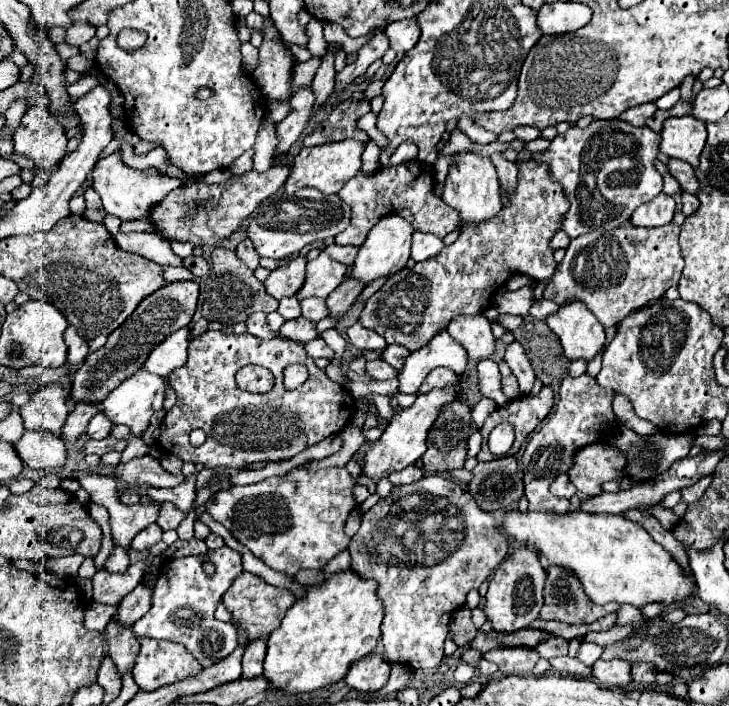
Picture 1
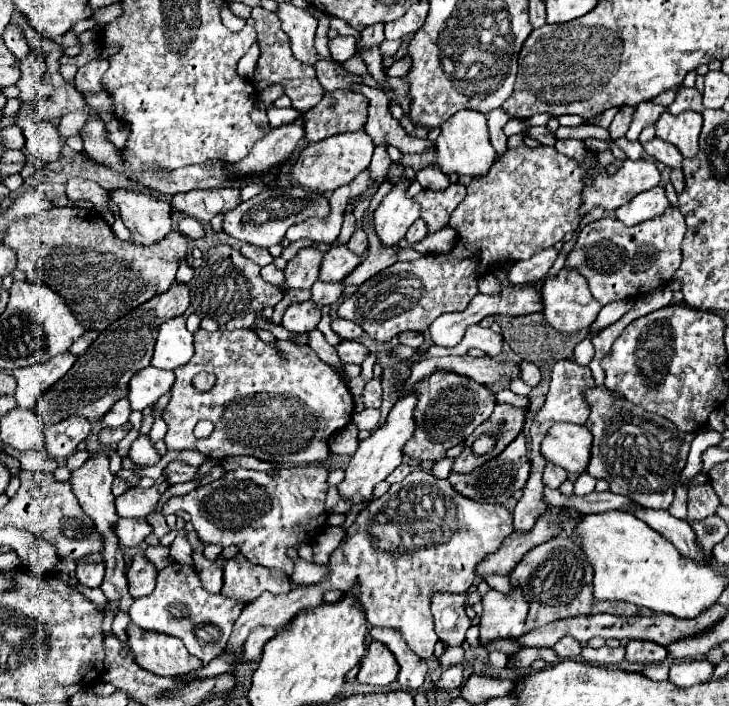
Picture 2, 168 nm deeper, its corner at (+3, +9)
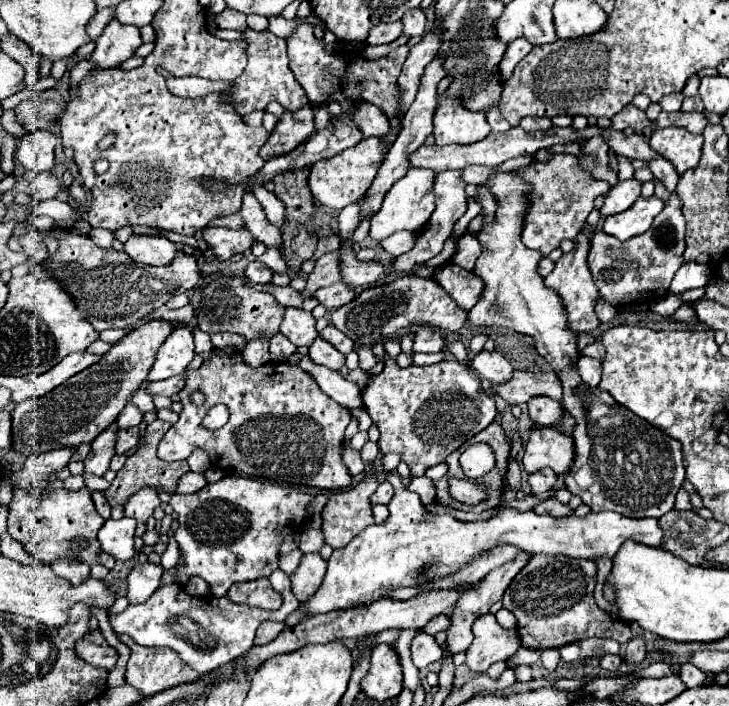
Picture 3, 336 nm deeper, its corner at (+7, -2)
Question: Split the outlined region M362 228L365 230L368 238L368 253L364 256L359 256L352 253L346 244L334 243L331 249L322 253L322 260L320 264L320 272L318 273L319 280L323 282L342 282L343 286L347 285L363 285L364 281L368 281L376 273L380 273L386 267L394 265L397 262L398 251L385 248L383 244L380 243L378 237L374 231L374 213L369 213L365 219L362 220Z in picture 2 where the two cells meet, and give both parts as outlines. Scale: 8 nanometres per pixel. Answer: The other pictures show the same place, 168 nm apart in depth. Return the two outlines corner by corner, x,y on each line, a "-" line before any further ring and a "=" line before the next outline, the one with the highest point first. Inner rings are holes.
369,213
362,221
362,228
368,238
368,253
365,257
362,256
361,264
357,265
347,277
343,278
343,286
363,285
364,281
368,281
373,275
380,273
386,267
394,265
398,260
398,251
385,248
378,240
374,231
374,213
=
334,243
331,249
322,253
319,280
323,282
343,282
343,278
352,273
361,264
362,256
352,253
346,244

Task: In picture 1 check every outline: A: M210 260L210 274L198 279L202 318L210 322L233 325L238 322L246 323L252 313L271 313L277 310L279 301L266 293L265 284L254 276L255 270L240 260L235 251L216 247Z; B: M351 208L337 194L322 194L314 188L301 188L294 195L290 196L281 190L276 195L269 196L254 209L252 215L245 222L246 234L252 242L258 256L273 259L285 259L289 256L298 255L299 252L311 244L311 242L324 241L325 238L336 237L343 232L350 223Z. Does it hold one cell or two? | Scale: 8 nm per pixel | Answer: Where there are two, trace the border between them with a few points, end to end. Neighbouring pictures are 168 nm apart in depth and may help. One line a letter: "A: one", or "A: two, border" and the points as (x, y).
A: one
B: one

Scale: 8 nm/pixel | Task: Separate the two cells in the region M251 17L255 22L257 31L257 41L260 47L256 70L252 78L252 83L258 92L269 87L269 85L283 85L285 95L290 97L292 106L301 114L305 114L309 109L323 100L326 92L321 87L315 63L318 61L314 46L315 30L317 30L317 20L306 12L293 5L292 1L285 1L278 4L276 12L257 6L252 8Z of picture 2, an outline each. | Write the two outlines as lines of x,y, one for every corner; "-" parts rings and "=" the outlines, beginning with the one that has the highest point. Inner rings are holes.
285,1
278,4
276,10
281,28
291,43
293,56
299,61
314,65
318,61
314,46
315,30
317,30
317,20
306,12
293,5
292,1
=
257,6
252,8
251,17
255,22
256,40
260,47
260,56
252,78
256,90
262,92
262,89
269,87
269,85
280,84
283,85
284,94
290,97
293,108
300,111
301,114
315,108
315,105
323,100
323,95
326,92
319,83
315,66
299,61
293,56
289,37
281,28
281,22
278,21
276,12

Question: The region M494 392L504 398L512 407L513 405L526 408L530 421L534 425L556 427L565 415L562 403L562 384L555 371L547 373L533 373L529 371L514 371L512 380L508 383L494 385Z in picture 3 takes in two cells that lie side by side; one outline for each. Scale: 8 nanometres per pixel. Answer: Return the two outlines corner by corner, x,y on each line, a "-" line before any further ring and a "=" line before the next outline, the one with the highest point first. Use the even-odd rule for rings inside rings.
514,371
512,380
508,383
494,385
494,392
513,405
525,408
529,400
539,396
562,400
562,384
555,371
533,373
529,371
=
547,396
529,400
525,408
534,425
544,425
549,428
558,426
565,415
562,403

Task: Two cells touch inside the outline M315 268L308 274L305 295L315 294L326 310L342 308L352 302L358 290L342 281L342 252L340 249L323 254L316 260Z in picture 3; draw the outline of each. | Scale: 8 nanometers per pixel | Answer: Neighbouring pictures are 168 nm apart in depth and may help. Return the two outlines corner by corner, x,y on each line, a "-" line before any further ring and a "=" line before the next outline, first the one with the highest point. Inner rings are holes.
340,249
327,252
316,261
315,268
306,279
306,289
302,292
305,295
313,294
319,288
342,282
342,252
=
342,281
319,288
314,294
318,302
327,308
326,310
332,311
336,308
342,308
345,304
352,302
355,299
357,292
358,290

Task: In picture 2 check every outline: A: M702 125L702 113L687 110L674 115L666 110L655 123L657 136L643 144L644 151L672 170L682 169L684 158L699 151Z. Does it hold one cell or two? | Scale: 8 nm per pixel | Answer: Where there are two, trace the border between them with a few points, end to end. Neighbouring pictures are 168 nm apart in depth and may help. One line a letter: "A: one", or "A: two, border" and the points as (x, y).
A: two, border (656, 137), (671, 143), (684, 157)

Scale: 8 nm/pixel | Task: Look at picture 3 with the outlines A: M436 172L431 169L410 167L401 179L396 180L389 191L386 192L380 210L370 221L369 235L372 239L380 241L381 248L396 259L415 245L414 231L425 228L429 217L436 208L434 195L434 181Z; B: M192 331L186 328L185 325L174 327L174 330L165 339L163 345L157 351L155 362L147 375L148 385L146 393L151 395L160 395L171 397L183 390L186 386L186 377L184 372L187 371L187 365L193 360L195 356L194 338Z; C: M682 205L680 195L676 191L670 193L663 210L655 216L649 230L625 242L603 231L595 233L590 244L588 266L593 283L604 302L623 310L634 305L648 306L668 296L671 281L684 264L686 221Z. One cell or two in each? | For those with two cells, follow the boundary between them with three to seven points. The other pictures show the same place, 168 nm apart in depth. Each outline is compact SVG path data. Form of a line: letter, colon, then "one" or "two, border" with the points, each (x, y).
A: two, border (412, 232), (410, 230), (395, 231), (380, 241)
B: two, border (183, 373), (176, 373), (164, 379), (148, 382)
C: one

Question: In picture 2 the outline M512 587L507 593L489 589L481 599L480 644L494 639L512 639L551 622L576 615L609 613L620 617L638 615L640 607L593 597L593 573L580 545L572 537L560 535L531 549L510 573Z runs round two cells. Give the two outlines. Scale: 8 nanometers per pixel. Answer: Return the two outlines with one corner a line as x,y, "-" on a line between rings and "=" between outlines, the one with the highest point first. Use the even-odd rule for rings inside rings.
560,535
547,543
531,549
510,573
512,586
522,586
528,598
529,612
526,632
544,628
551,622
576,615
609,613
620,617
638,615
640,607
614,600
598,600
593,597
593,573
580,545
572,537
=
512,586
507,593
489,589
481,601
480,644
494,639
512,639
524,635
529,612
528,598
522,586

